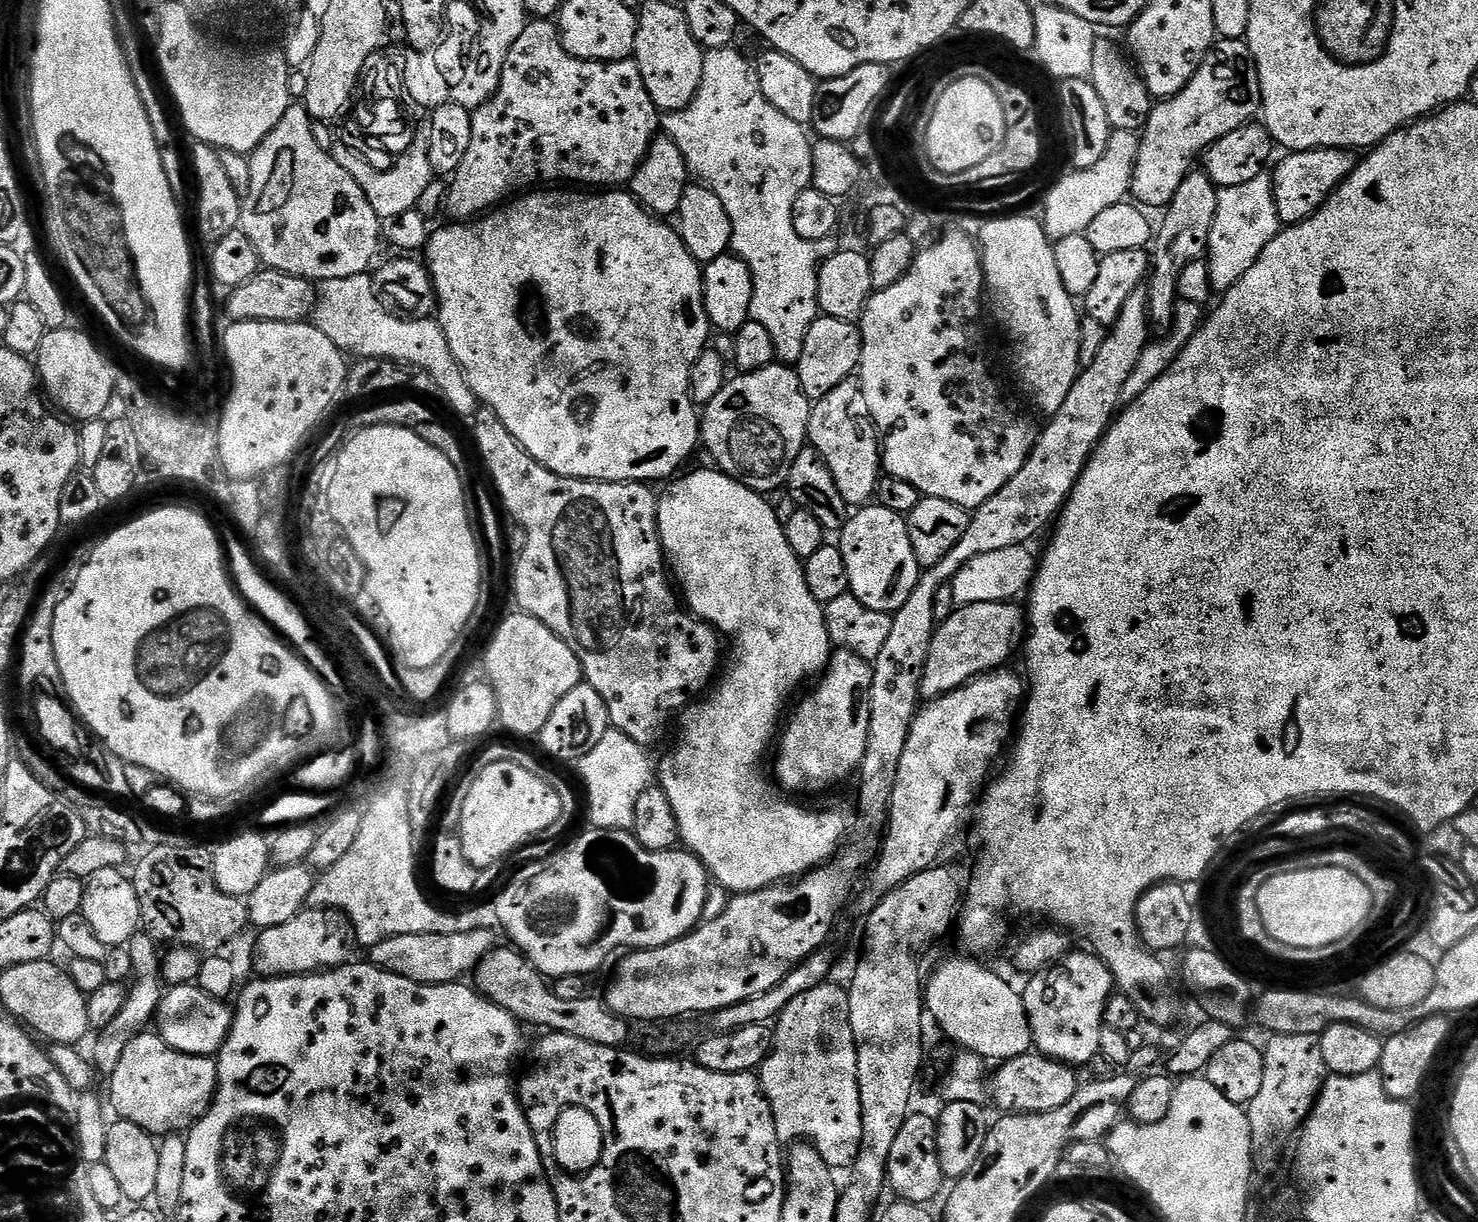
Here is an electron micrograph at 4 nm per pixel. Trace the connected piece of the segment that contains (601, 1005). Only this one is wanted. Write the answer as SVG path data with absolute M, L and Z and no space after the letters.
M511 946L495 947L480 959L474 970L474 987L490 1002L502 1006L519 1020L521 1025L533 1024L548 1032L570 1034L570 1038L582 1038L607 1048L624 1048L632 1036L633 1025L614 1014L601 999L595 1000L592 994L585 994L580 1000L561 999L553 992L549 981L528 959Z

